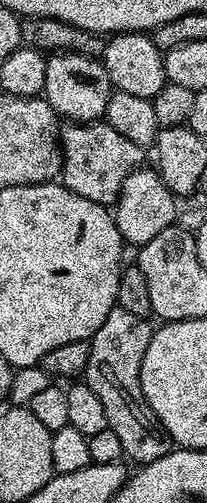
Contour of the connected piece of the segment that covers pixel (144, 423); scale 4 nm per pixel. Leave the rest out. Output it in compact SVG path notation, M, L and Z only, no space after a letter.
M115 307L101 322L101 330L93 334L90 338L89 362L85 373L85 383L101 398L101 406L105 406L105 418L107 427L117 434L117 439L121 441L124 457L128 461L136 460L136 465L142 466L149 462L157 462L157 458L165 458L165 454L173 451L173 441L163 428L163 423L153 414L145 394L141 390L141 362L145 358L145 350L149 350L149 342L153 331L152 321L146 316L129 314L129 310Z

